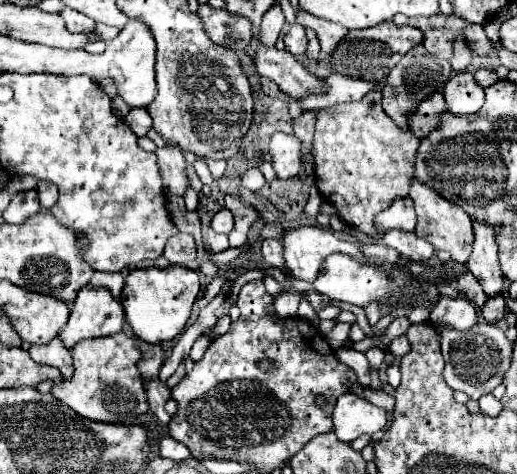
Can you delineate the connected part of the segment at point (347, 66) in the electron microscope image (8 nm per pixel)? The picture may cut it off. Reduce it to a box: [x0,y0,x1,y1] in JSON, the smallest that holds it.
[328,21,424,81]

